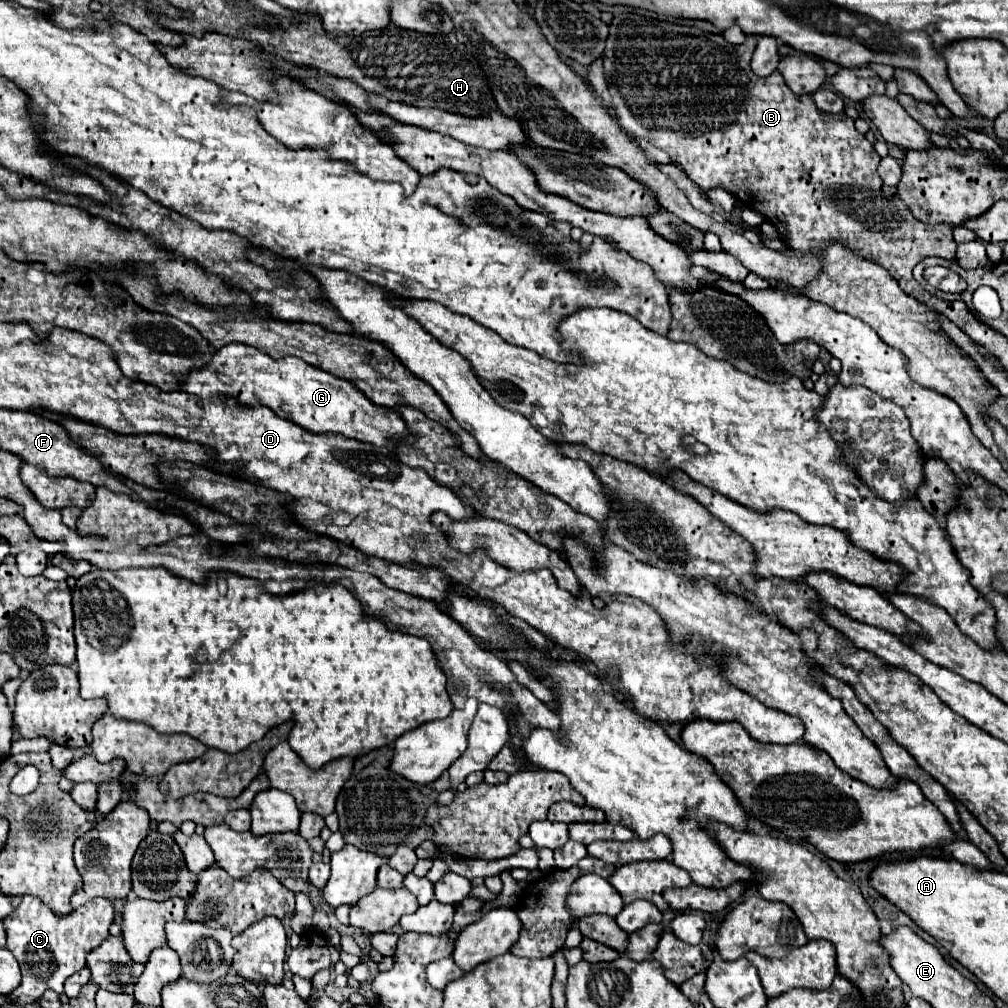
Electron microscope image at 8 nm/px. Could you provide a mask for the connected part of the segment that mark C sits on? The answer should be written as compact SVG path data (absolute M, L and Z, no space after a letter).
M24 895L18 909L4 919L8 937L6 947L12 951L22 969L22 983L12 991L12 997L16 997L12 1001L20 1005L34 1003L46 989L62 995L64 981L86 967L86 955L98 947L98 943L108 939L108 929L112 923L114 907L112 901L104 897L96 897L68 915L54 915L40 899Z

